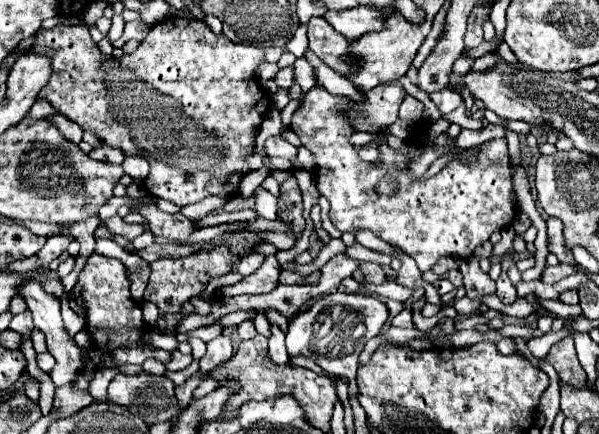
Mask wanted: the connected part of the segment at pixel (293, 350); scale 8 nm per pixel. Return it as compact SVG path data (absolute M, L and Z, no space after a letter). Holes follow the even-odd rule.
M329 293L319 297L313 305L309 305L305 311L295 315L289 323L289 333L285 337L287 353L289 357L305 355L315 357L315 363L333 375L347 375L349 379L355 377L359 367L359 353L363 351L363 345L373 339L383 323L387 321L389 311L387 305L377 297L367 295L355 295L355 293ZM323 313L323 325L317 329L319 317ZM363 325L363 335L355 339L355 329Z

